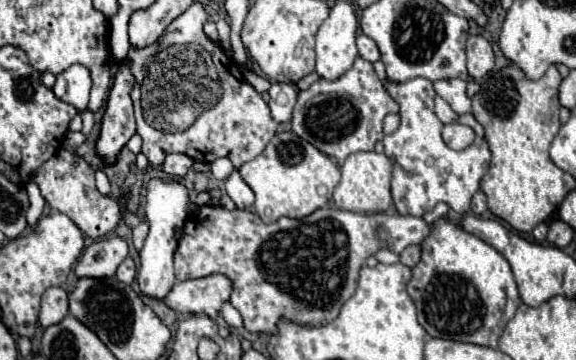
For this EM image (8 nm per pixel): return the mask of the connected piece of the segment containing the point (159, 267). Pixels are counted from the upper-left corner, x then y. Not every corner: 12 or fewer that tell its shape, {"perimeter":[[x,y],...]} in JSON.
{"perimeter":[[175,179],[149,181],[149,232],[139,251],[141,293],[161,301],[175,283],[175,231],[189,191]]}

